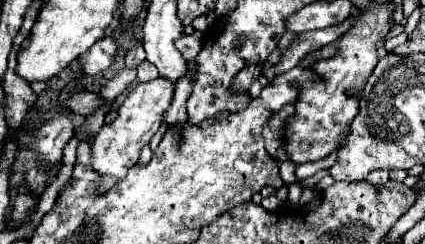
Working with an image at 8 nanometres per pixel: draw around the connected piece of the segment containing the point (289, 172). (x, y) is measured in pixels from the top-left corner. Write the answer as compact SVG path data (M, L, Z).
M273 158L273 160L275 160L277 166L279 166L279 176L281 176L281 180L283 180L285 186L289 186L289 184L299 184L299 180L297 180L297 176L295 176L295 164L293 164L291 160L277 160L277 158Z

